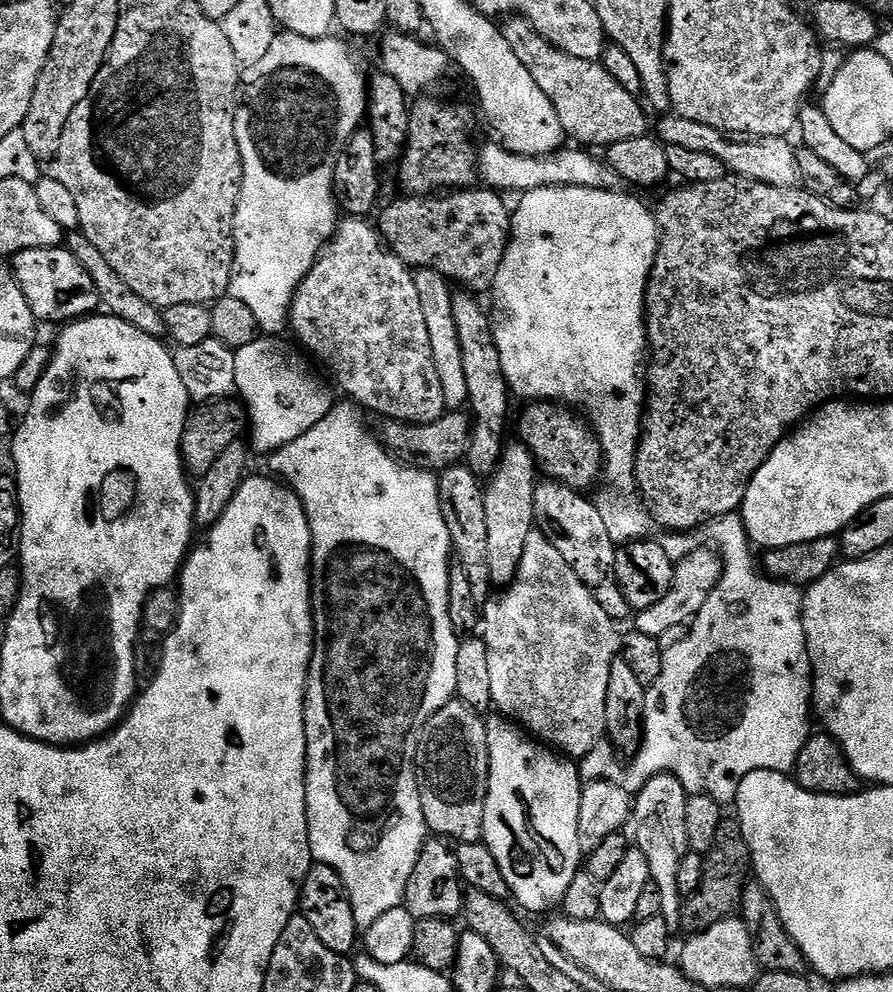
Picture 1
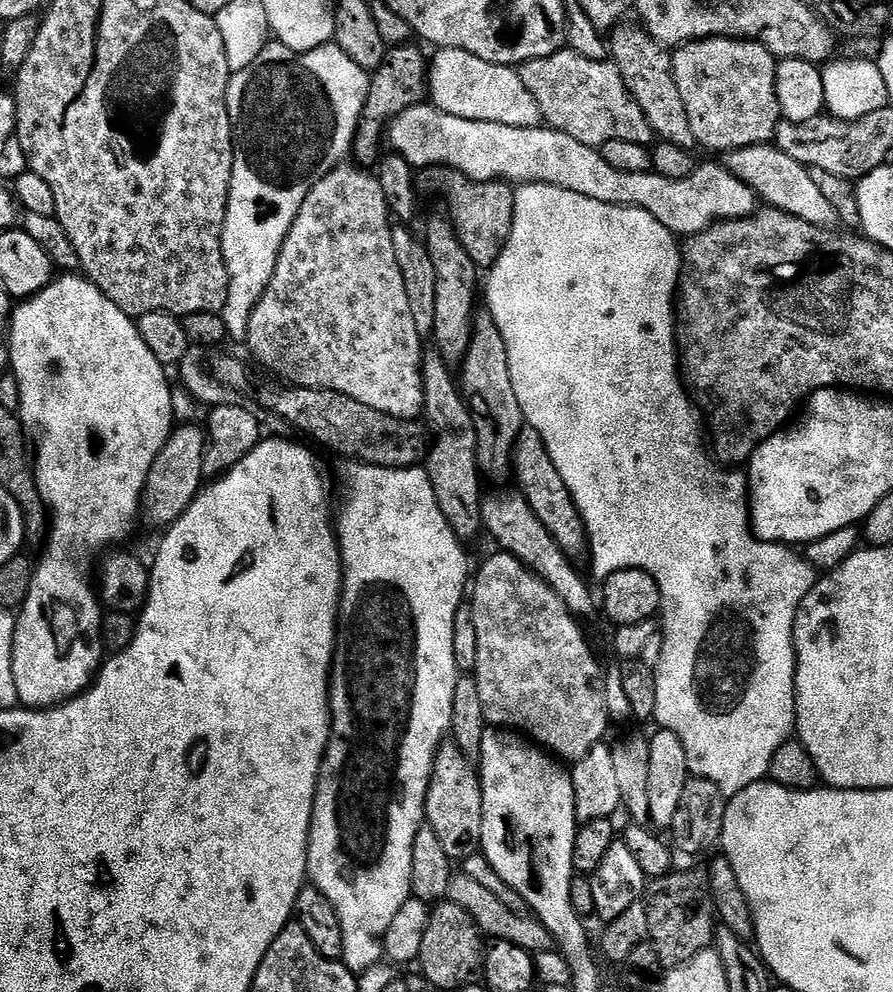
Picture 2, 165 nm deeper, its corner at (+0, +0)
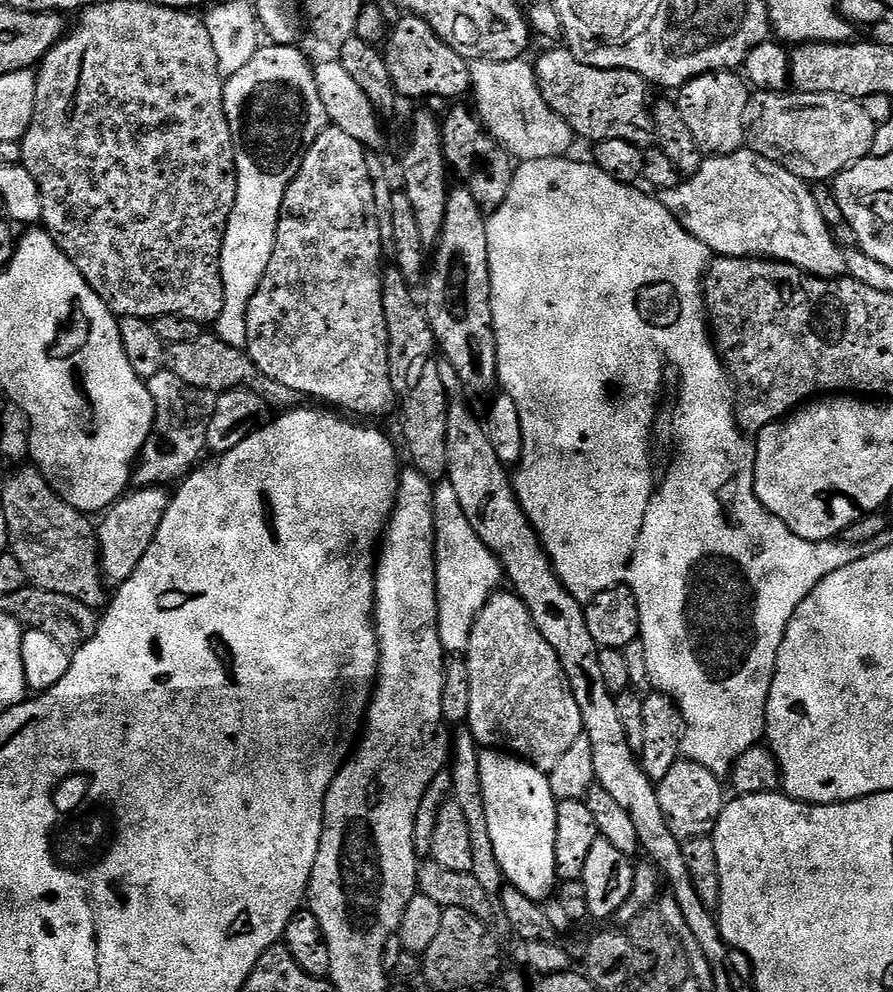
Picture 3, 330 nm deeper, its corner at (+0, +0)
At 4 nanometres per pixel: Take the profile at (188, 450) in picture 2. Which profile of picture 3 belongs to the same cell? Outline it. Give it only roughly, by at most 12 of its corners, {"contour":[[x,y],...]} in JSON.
{"contour":[[140,486],[98,524],[100,571],[119,586],[150,550],[170,492]]}

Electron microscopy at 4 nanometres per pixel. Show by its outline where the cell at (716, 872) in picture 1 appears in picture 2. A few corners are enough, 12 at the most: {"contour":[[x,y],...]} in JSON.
{"contour":[[707,871],[655,877],[643,901],[665,969],[713,947]]}

